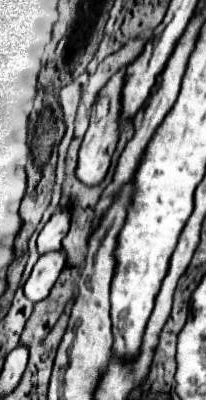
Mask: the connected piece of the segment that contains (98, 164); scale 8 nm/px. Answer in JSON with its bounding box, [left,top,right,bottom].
[76,68,124,186]

